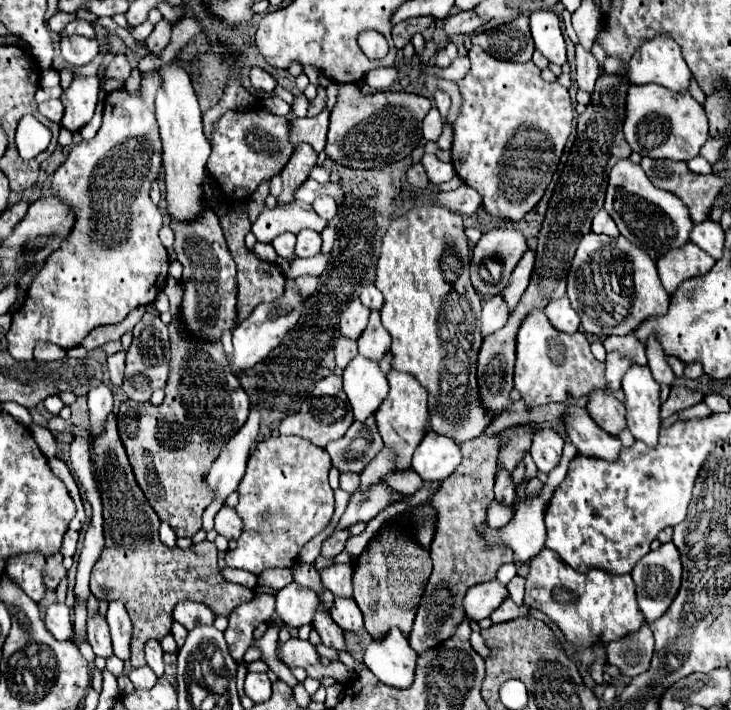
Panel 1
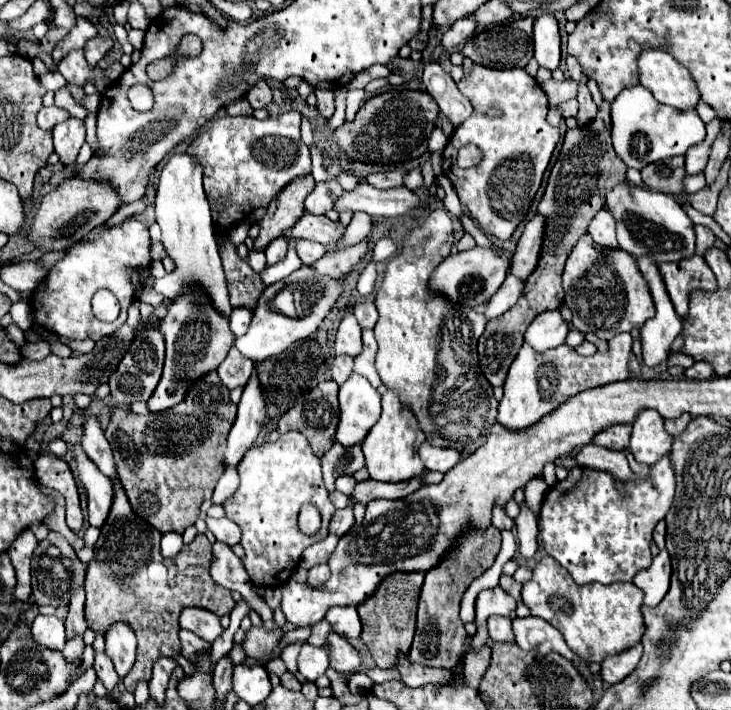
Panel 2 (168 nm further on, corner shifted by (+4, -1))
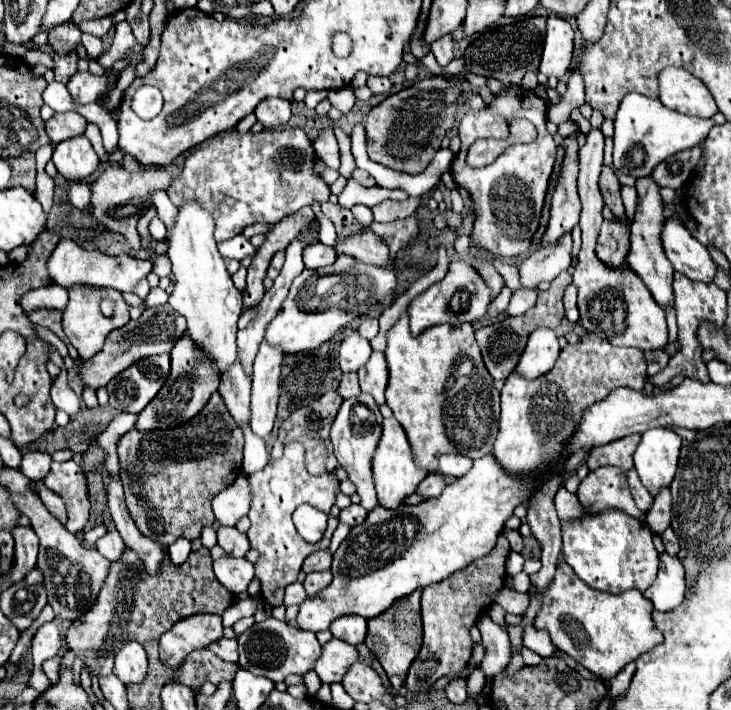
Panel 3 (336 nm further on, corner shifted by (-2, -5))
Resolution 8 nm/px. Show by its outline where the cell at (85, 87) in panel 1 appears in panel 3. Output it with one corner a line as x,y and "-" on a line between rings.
84,135
58,143
54,149
52,161
54,161
58,173
68,181
78,181
78,179
90,177
92,171
100,163
90,141

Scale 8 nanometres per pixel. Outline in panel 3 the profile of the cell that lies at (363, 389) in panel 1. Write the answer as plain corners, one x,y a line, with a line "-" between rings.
360,393
354,399
346,399
330,427
330,441
334,445
334,455
338,459
338,465
346,469
348,479
356,485
356,493
360,495
362,499
360,503
366,511
378,505
374,479
372,479
372,455
374,455
374,447
378,447
380,435
382,435
382,413
368,393

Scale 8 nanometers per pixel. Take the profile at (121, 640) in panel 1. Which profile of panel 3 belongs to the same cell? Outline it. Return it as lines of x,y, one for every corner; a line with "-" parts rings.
136,641
126,643
116,655
114,675
128,685
128,683
142,683
146,679
146,673
148,673
148,661
144,647

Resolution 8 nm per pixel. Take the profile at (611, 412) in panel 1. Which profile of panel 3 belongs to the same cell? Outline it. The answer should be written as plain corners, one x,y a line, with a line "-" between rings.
630,435
630,437
622,437
618,441
612,441
608,445
594,447
586,459
586,465
588,465
588,469
596,469
602,465
614,465
624,471
630,471
634,467
632,455
634,455
638,443
640,443
640,435

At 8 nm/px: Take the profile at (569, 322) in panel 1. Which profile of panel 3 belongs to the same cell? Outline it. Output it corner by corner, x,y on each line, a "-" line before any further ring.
540,327
530,335
514,373
526,379
536,379
538,375
546,375
546,371
554,367
558,353
560,353
560,345
556,333
552,329

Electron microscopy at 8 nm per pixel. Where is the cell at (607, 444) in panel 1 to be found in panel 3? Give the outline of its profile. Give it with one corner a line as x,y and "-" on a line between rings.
632,469
632,471
628,471
626,473
628,475
628,483
630,483
630,489
632,489
632,495
634,495
634,501
636,501
636,505
638,505
638,509
642,509
644,513
648,513
650,511
650,507
652,507
652,495
646,491
646,487
640,483
640,479
638,479
638,473

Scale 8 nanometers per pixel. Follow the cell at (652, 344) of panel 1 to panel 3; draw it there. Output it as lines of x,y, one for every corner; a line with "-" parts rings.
636,179
636,191
638,191
638,203
636,203
636,213
634,221
630,225
630,253
628,253
628,265
630,269
646,283
650,289
652,297
660,307
668,307
674,303
674,291
672,291
672,263
666,259
666,253
662,251
662,223
666,221
664,217
664,205
660,197
658,183
654,179

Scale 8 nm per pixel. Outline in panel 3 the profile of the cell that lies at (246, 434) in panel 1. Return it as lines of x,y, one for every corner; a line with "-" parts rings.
268,341
260,343
252,375
252,431
260,437
268,437
274,427
282,359
282,347
270,345

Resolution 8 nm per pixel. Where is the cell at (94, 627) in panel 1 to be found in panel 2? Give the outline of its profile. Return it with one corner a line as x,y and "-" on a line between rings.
106,651
102,653
96,653
96,659
94,659
94,669
98,673
98,679
106,685
108,691
114,689
114,685
118,683
118,673
114,671
114,665
112,665
112,659
108,659

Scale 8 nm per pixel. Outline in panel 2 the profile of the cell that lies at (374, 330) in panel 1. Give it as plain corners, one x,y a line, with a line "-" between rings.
364,329
362,331
362,341
364,341
364,347
362,347
362,353
354,359
354,371
364,375
372,387
380,387
382,381
378,377
378,371
374,367
374,359
376,359
376,339
374,339
374,333
372,329

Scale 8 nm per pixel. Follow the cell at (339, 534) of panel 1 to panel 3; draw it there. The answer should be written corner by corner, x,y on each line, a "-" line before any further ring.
350,505
340,511
340,521
354,527
354,525
360,525
366,519
366,515
368,515
368,511
362,505

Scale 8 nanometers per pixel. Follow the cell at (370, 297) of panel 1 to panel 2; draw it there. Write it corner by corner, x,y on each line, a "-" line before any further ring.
366,299
366,301
358,303
354,307
354,315
356,315
362,329
372,329
378,321
378,311
376,311
376,305
374,305
372,299

